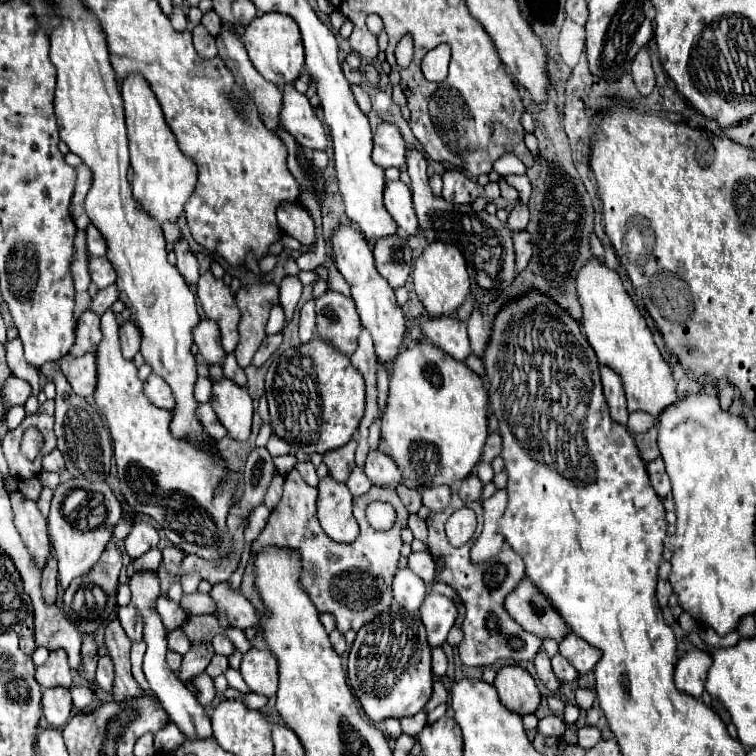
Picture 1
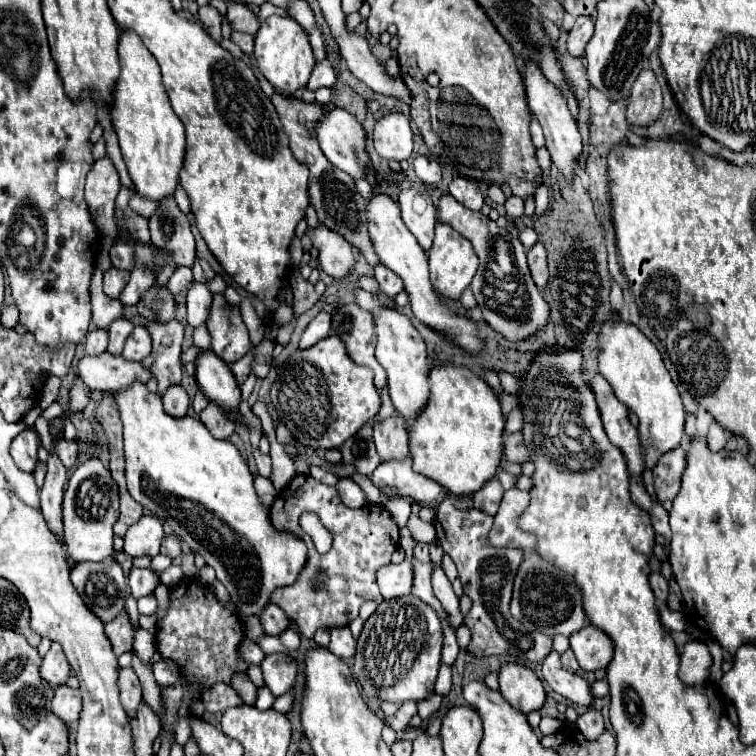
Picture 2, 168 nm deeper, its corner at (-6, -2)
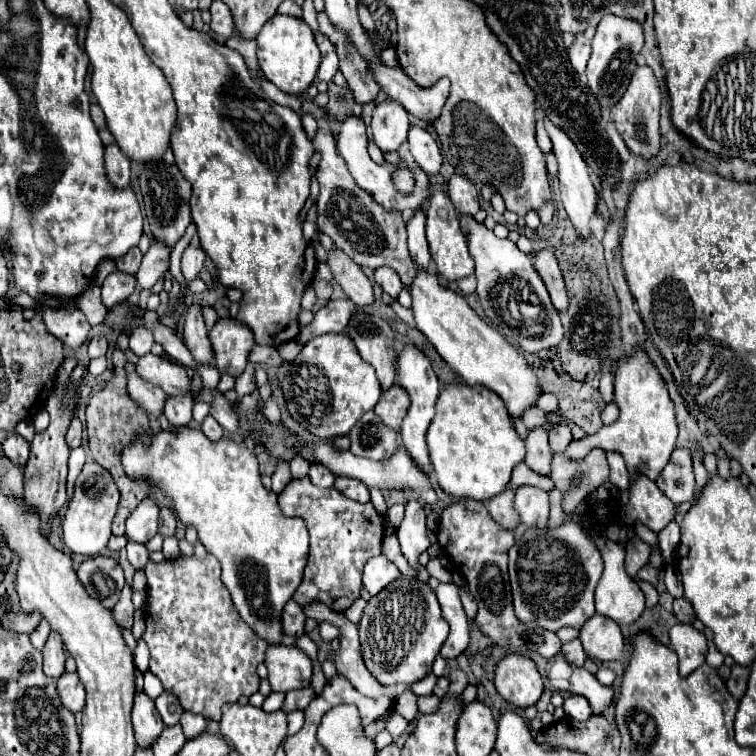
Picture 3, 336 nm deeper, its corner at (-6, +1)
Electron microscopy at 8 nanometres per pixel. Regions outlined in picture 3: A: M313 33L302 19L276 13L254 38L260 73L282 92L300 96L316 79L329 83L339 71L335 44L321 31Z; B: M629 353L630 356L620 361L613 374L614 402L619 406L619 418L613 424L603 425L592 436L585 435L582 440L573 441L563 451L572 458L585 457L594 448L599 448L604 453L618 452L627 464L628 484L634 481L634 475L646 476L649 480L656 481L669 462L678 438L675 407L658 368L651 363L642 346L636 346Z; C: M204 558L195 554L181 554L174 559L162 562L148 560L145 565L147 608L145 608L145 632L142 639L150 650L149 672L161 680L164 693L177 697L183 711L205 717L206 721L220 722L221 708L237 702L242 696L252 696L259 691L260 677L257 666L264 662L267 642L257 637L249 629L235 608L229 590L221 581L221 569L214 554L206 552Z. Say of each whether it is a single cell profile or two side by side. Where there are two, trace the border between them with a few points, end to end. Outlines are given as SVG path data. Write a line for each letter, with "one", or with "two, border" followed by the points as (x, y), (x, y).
A: two, border (314, 34), (314, 41), (320, 53), (316, 78)
B: one
C: one

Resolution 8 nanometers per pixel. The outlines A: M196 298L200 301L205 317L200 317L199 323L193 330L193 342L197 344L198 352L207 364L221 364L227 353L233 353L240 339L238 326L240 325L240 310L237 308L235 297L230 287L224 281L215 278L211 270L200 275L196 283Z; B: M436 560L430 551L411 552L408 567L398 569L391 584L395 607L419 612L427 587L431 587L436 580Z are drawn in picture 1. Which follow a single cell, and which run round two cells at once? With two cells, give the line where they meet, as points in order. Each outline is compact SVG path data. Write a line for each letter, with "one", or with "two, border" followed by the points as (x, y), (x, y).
A: two, border (205, 317), (212, 318), (216, 322), (220, 334), (220, 344), (225, 354)
B: two, border (408, 565), (418, 576), (427, 586)

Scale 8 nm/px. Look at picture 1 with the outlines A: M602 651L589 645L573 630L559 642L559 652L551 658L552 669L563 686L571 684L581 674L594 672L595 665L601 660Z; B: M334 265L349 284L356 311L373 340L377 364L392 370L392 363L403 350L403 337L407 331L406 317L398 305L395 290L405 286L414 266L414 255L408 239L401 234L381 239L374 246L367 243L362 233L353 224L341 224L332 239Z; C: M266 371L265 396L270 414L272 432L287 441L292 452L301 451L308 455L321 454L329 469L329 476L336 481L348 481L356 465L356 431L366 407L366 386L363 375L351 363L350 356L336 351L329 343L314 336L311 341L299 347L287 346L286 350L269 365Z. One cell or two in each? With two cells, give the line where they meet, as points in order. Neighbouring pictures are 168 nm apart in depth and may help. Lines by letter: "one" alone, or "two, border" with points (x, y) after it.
A: two, border (559, 652), (569, 663), (579, 674)
B: two, border (372, 246), (374, 267), (378, 274), (394, 290)
C: two, border (354, 437), (343, 446), (327, 450), (321, 455)

